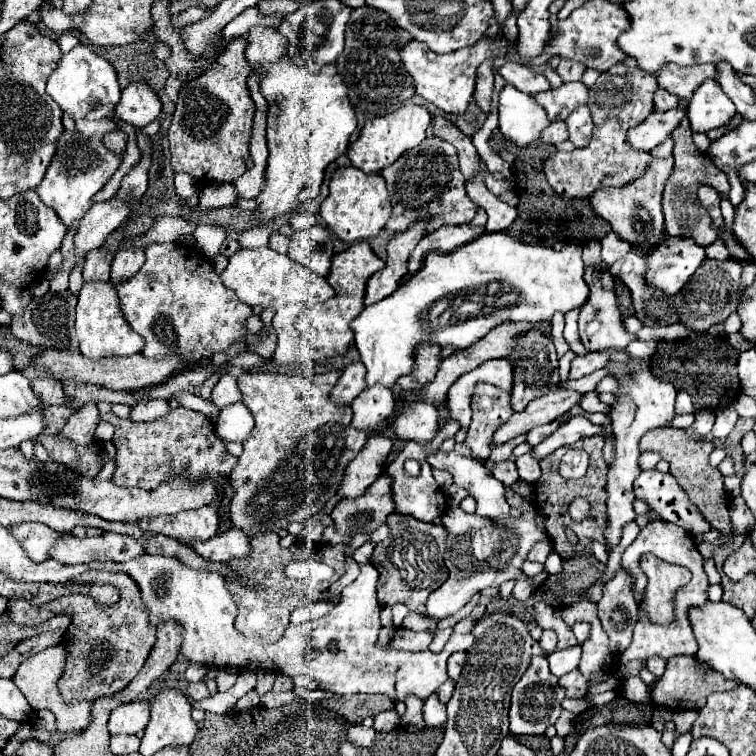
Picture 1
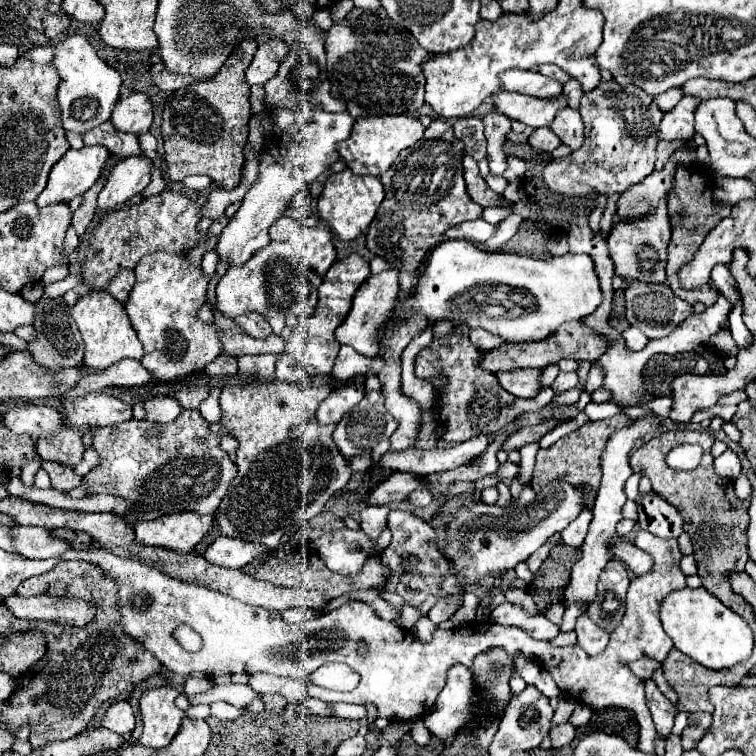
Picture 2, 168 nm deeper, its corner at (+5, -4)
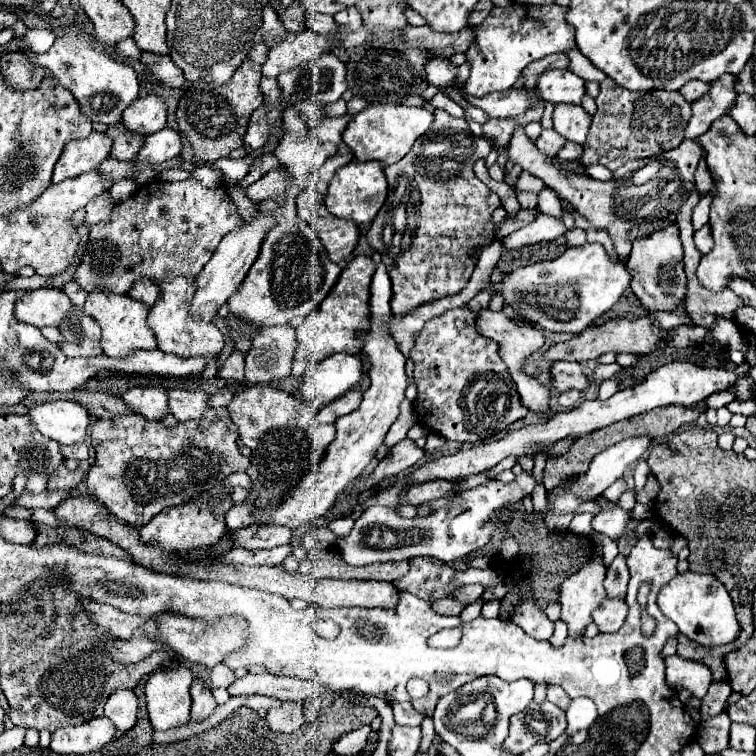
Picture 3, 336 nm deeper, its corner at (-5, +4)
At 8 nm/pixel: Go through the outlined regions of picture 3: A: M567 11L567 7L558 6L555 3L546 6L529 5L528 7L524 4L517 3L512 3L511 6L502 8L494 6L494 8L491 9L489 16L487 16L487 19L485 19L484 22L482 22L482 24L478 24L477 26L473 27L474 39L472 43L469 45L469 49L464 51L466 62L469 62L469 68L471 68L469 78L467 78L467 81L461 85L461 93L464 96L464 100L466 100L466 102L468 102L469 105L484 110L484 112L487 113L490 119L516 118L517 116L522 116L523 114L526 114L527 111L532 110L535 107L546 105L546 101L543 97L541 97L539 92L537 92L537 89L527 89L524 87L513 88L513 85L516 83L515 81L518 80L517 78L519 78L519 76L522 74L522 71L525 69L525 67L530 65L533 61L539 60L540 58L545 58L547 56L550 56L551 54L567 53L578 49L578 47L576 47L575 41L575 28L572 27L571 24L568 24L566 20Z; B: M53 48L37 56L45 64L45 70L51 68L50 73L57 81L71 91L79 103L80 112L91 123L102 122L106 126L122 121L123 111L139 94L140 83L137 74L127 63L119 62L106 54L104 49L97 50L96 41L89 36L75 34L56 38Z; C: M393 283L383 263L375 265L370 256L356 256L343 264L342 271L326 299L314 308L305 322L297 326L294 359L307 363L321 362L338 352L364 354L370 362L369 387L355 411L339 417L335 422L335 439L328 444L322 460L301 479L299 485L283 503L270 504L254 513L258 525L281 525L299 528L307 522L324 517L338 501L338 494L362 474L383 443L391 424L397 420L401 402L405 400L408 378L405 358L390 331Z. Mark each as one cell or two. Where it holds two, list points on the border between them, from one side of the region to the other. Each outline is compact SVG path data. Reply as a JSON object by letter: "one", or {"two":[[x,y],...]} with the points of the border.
{"A":{"two":[[512,88],[494,90],[481,97],[464,96]]},"B":"one","C":{"two":[[376,265],[369,285],[367,326],[356,334],[356,337],[361,342],[360,352]]}}

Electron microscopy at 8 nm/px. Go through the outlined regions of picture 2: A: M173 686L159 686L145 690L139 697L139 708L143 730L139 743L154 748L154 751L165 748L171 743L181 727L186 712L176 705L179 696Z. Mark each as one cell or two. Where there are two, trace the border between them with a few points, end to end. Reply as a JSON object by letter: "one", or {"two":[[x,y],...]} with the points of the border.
{"A":"one"}

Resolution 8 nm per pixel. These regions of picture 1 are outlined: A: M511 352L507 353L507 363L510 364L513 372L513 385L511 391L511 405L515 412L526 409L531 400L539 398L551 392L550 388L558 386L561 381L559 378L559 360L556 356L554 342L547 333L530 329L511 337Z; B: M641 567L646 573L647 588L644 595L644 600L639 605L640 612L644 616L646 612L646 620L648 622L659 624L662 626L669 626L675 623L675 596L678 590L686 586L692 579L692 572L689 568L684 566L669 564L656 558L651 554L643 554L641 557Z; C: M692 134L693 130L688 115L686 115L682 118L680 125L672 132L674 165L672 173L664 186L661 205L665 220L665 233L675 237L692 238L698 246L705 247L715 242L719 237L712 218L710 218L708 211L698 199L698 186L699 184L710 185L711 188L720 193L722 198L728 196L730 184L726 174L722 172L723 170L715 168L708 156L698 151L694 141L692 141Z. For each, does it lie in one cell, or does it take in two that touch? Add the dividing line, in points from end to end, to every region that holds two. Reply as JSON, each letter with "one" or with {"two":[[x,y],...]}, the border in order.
{"A":"one","B":"one","C":"one"}

